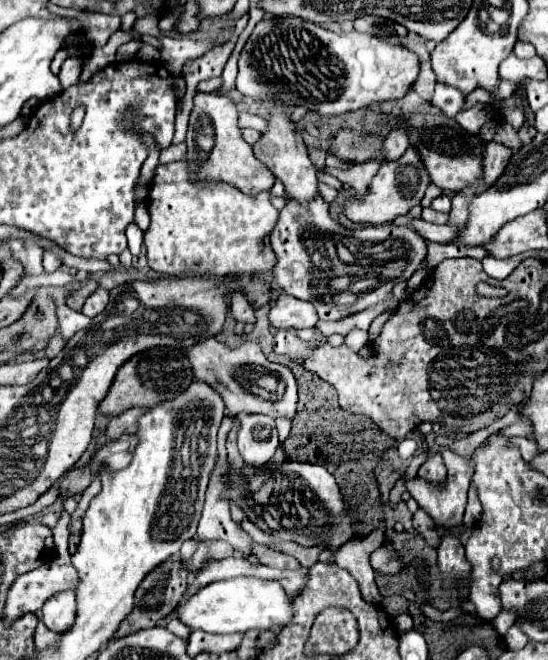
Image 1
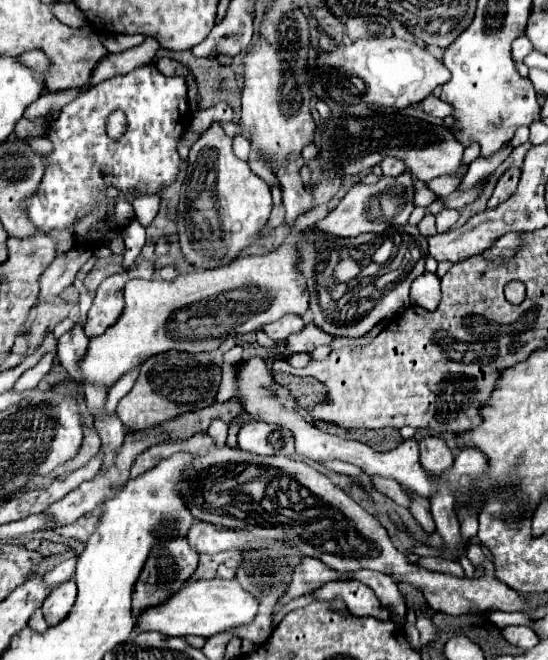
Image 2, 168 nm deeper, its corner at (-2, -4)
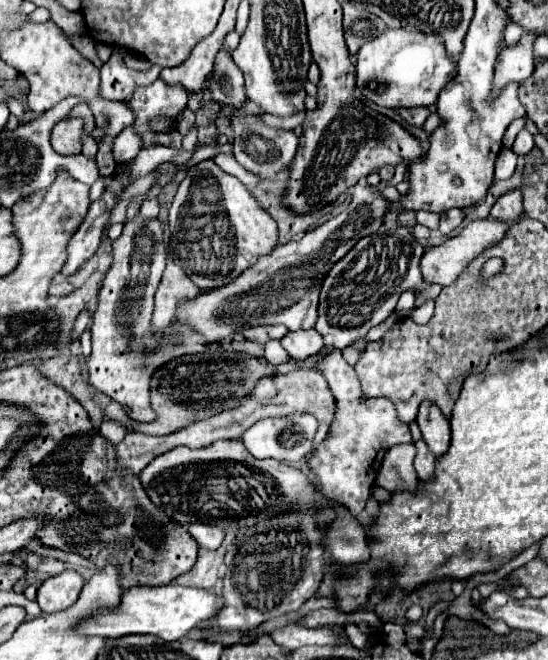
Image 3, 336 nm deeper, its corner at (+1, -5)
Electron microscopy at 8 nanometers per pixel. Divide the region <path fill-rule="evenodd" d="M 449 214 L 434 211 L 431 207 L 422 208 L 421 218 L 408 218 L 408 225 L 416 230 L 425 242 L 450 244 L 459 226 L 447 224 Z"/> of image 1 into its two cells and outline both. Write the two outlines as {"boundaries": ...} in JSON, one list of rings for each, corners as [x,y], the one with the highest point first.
{"boundaries":[[[[431,207],[422,208],[421,219],[427,221],[428,223],[436,225],[445,225],[448,222],[449,214],[434,211]]],[[[408,218],[408,225],[413,230],[416,230],[425,242],[434,242],[440,244],[450,244],[455,234],[457,234],[459,226],[454,226],[450,224],[436,225],[423,221],[421,218]]]]}

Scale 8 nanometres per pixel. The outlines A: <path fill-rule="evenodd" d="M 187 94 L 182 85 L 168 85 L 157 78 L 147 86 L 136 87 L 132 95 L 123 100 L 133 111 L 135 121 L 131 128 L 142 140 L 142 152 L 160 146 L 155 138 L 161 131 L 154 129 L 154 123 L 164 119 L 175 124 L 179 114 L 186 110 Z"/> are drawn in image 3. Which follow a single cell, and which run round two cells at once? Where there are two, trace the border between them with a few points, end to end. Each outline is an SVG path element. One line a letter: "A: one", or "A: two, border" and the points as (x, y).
A: one

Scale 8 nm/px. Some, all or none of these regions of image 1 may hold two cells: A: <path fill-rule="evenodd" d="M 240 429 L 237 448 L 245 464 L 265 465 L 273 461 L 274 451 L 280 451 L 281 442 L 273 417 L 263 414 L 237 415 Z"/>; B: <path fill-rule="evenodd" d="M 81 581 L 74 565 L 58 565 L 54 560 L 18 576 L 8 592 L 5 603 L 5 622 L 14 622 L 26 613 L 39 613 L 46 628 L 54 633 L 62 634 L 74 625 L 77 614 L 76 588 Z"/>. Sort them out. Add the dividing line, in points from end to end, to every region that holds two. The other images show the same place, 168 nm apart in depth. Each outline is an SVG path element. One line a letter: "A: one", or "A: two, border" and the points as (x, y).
A: one
B: two, border (74, 592), (62, 591), (53, 595), (41, 607), (39, 614)

